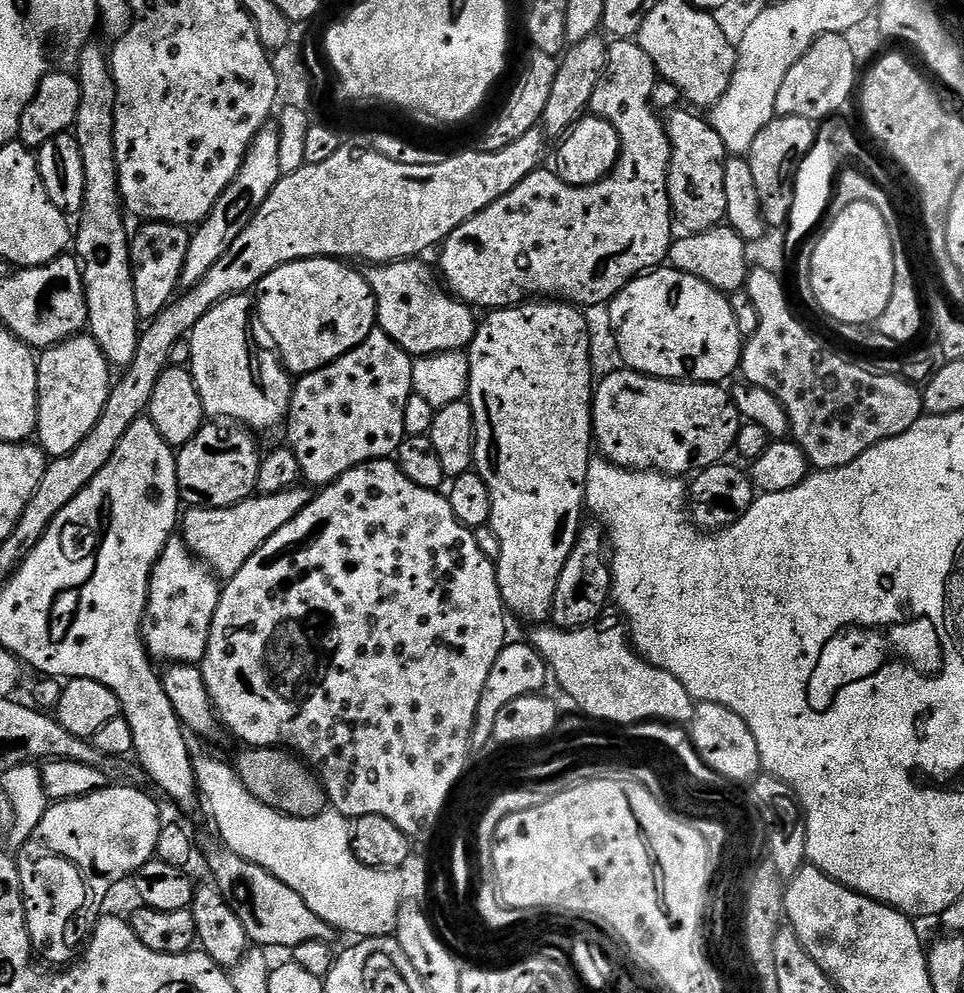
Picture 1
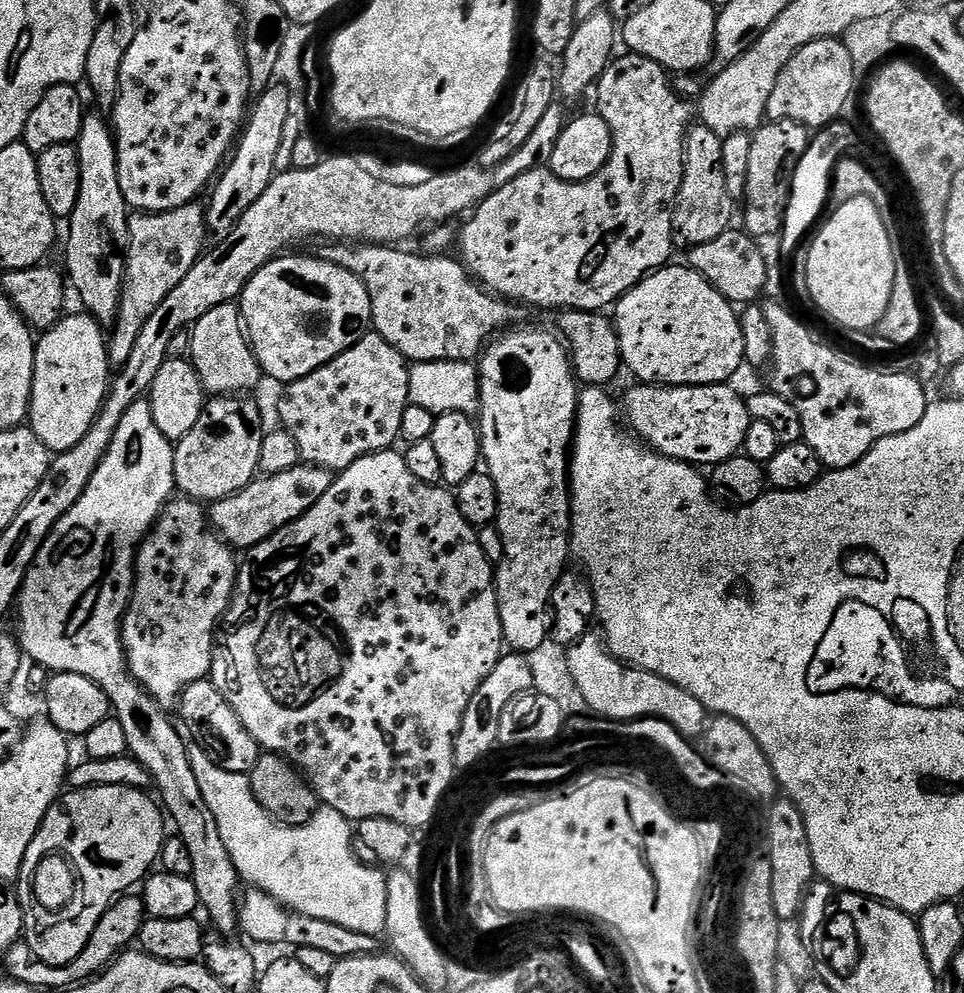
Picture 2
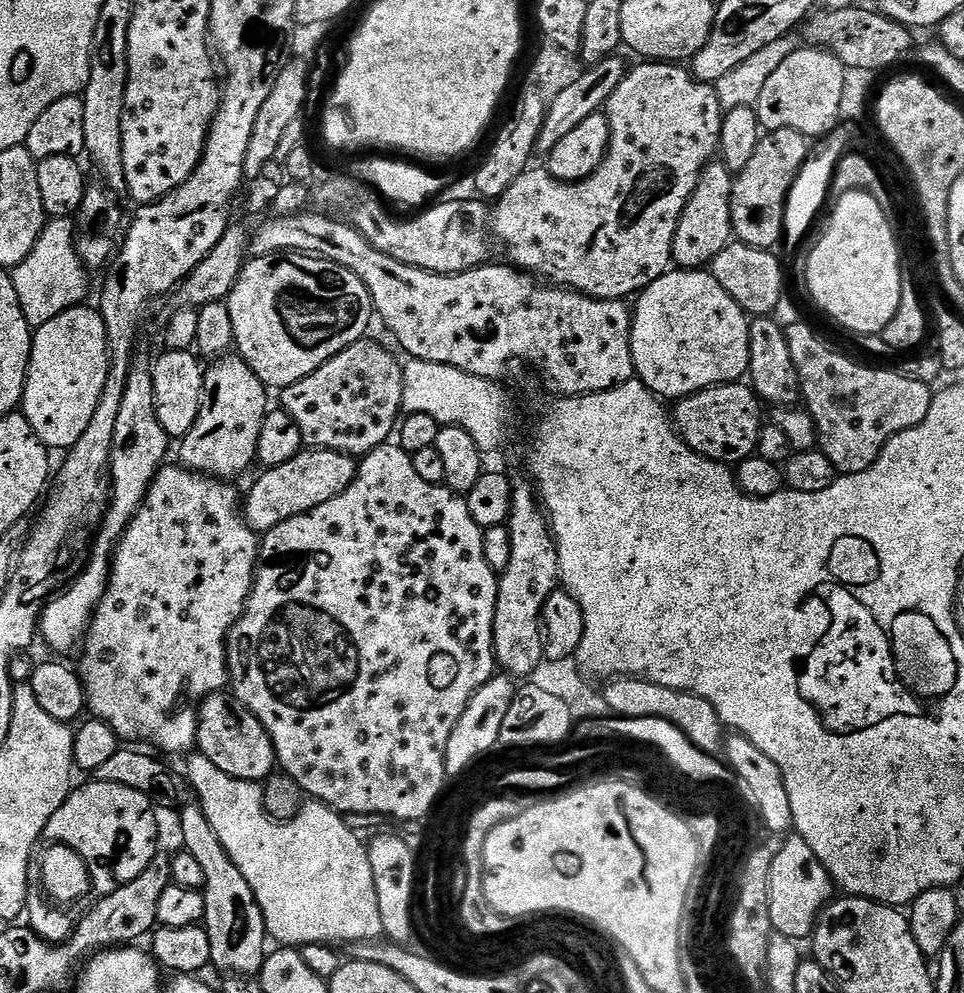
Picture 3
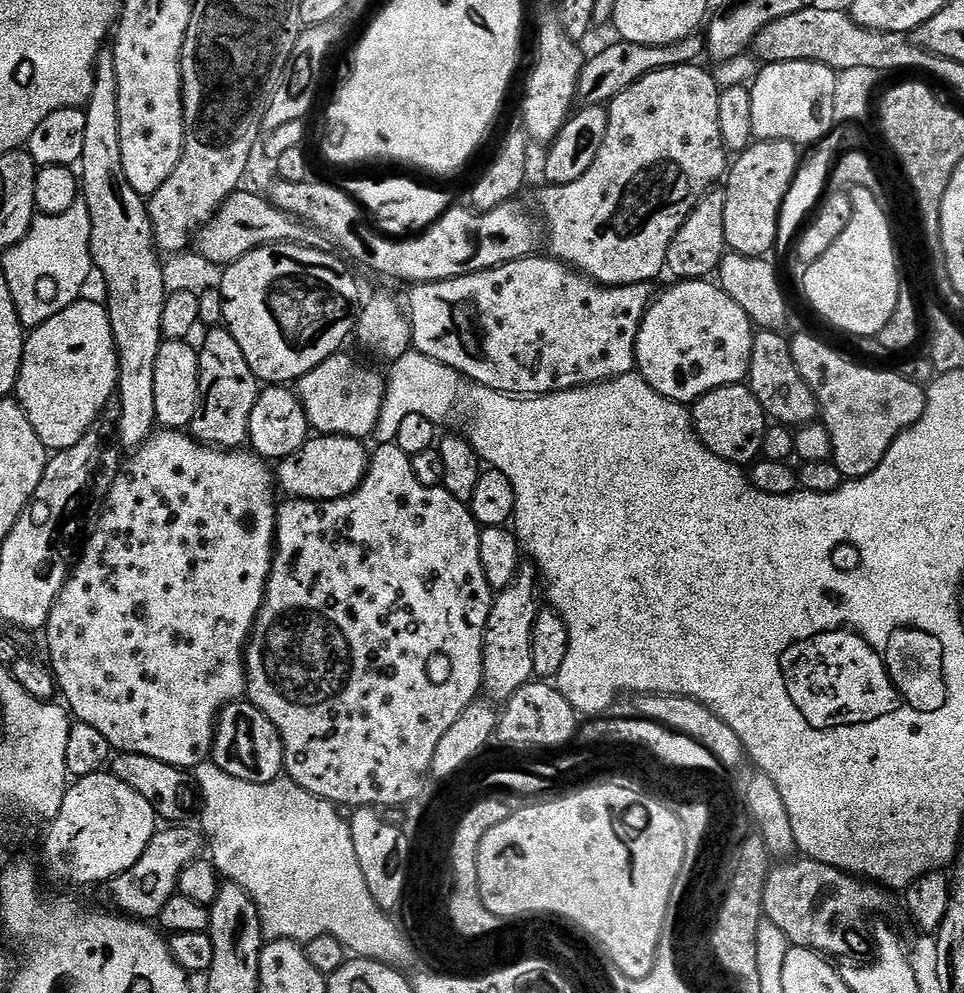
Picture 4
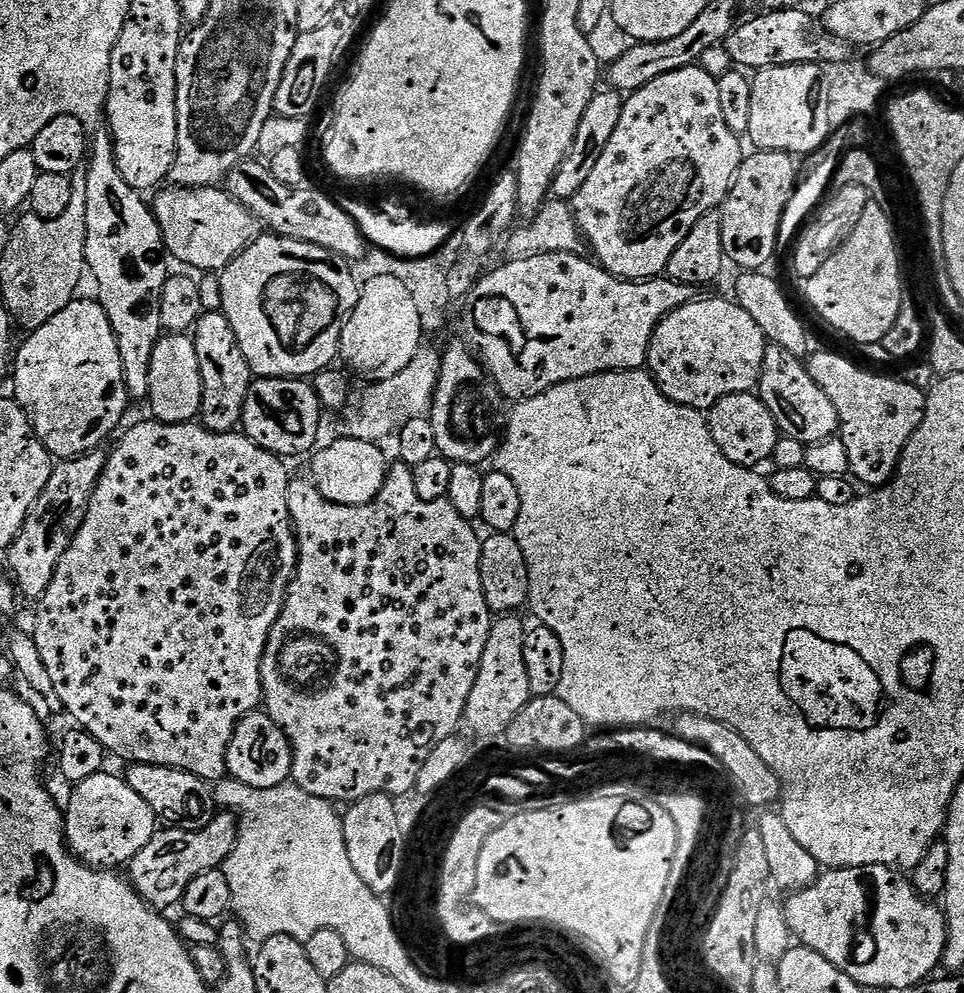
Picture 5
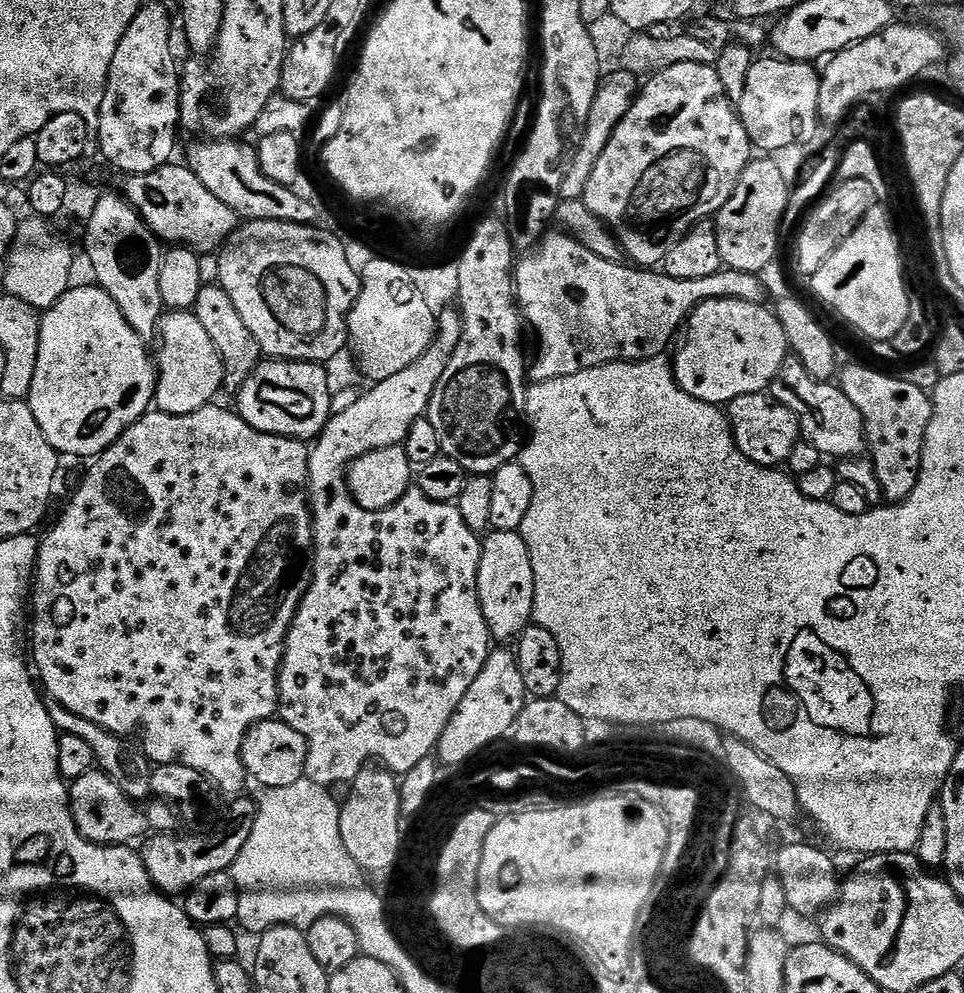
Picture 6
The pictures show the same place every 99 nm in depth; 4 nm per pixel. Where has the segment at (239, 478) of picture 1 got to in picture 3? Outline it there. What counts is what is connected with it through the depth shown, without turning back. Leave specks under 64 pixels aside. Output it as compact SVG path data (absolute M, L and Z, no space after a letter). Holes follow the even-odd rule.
M224 354L211 361L212 365L204 368L204 385L202 386L202 402L198 410L198 418L194 426L179 441L180 460L183 467L192 469L193 472L202 472L205 476L217 478L232 478L240 476L256 460L258 450L258 434L262 434L262 422L270 411L268 405L269 389L250 370L247 362L239 354Z

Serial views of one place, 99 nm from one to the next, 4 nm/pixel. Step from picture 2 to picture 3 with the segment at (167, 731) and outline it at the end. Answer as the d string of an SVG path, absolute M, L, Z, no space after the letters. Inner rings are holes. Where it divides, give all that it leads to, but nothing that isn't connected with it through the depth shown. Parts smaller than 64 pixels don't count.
M137 355L133 359L132 369L126 378L126 395L122 397L122 407L118 409L118 423L114 426L114 446L112 447L112 462L110 465L110 500L112 496L112 505L109 506L108 513L104 516L104 525L100 528L100 537L97 538L96 545L92 548L92 561L85 566L84 573L64 593L61 591L49 599L44 606L44 612L40 615L39 635L54 651L68 652L75 644L77 647L81 643L82 633L108 588L110 557L120 535L128 529L128 523L132 521L132 515L137 512L140 503L144 501L144 495L147 494L148 487L152 485L152 479L156 477L156 473L165 463L164 455L168 452L168 444L170 444L170 437L162 430L162 422L158 422L158 414L156 413L152 364L146 357ZM191 803L179 809L180 836L184 839L183 851L194 854L194 859L206 874L202 889L206 902L202 927L208 932L210 940L211 967L216 967L221 974L255 977L266 955L264 915L254 898L254 890L250 890L250 882L242 878L242 870L230 862L230 854L226 854L222 842L218 842L214 826L210 826L199 803Z

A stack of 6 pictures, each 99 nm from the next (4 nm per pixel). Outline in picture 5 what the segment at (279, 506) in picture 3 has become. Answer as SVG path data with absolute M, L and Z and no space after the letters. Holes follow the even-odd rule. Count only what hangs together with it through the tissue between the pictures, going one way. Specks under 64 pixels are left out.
M349 434L341 440L332 440L316 457L312 460L312 476L317 488L321 494L330 502L335 504L369 504L382 490L384 480L388 476L390 460L384 457L384 452L379 443L370 440L361 440L355 435Z

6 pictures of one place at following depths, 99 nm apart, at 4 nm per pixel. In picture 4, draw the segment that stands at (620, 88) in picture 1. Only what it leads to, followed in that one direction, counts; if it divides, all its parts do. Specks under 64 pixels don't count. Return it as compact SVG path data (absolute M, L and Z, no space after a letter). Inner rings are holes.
M699 63L646 74L607 105L608 129L590 170L569 184L548 184L540 192L546 248L560 263L583 272L597 284L647 284L665 271L670 242L696 203L725 179L730 156L718 130L720 85Z

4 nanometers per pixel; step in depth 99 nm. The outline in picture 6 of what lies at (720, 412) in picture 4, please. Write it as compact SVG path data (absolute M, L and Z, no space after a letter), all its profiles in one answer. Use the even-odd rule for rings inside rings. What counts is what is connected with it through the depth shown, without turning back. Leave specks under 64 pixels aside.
M767 391L754 394L742 394L727 405L726 415L732 425L732 437L736 439L736 449L750 462L764 468L776 468L787 465L790 450L801 443L798 418L782 402L778 402Z

